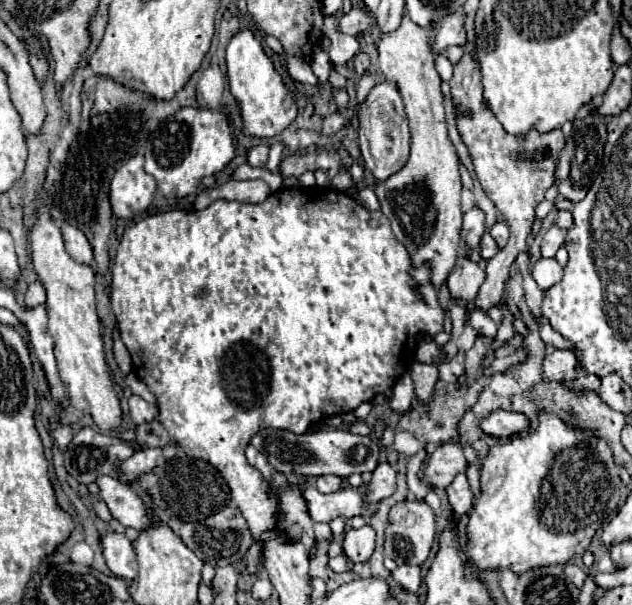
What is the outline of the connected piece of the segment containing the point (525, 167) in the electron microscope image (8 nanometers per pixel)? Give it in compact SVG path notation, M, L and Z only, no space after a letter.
M464 43L464 57L458 65L454 65L454 75L450 79L452 87L452 101L456 107L456 125L458 131L472 155L478 181L490 201L498 207L504 221L510 225L510 239L504 249L500 249L486 265L486 281L480 287L476 297L476 305L488 311L492 305L500 303L504 297L504 285L508 281L508 271L518 257L518 253L528 253L526 237L532 231L532 223L536 219L536 207L544 199L546 189L554 183L554 159L558 157L564 147L564 133L562 129L554 129L550 133L530 131L526 137L508 135L494 119L494 113L486 107L482 97L482 83L480 83L480 67L472 61L472 45Z

